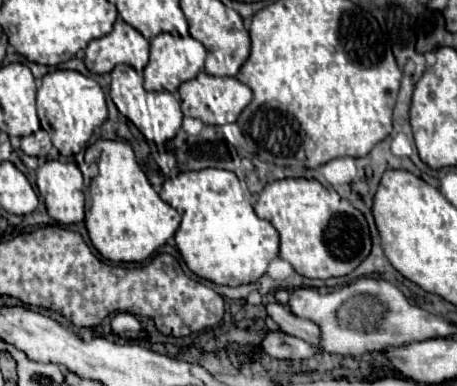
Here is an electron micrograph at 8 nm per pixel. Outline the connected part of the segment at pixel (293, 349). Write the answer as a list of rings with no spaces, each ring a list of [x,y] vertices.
[[[269,331],[260,343],[260,347],[265,354],[273,359],[307,359],[317,353],[315,347],[309,343],[281,333],[280,331]]]

